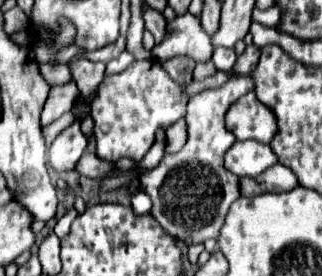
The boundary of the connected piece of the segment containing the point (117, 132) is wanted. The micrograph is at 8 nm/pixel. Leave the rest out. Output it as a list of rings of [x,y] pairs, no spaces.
[[[152,58],[134,60],[124,72],[104,78],[98,96],[90,104],[98,158],[108,162],[118,162],[120,158],[140,162],[154,144],[156,130],[168,128],[178,118],[184,118],[186,102],[188,98],[182,94],[182,84],[174,84]]]

